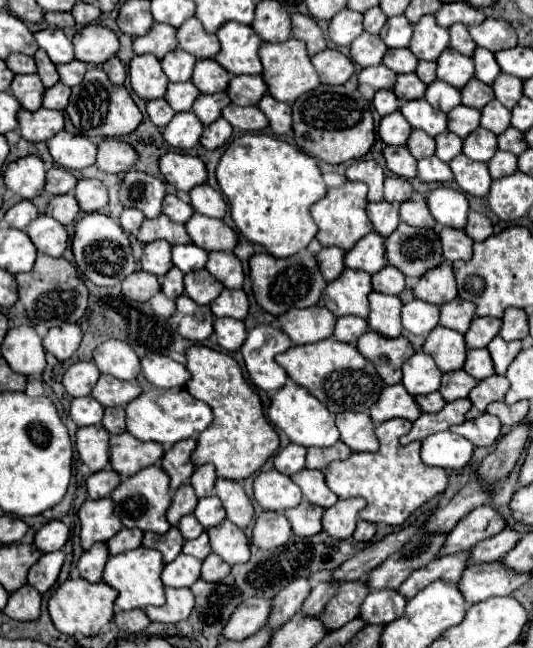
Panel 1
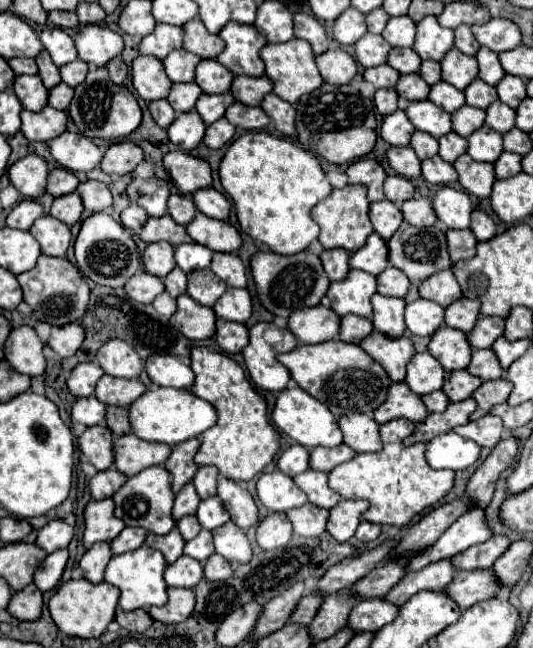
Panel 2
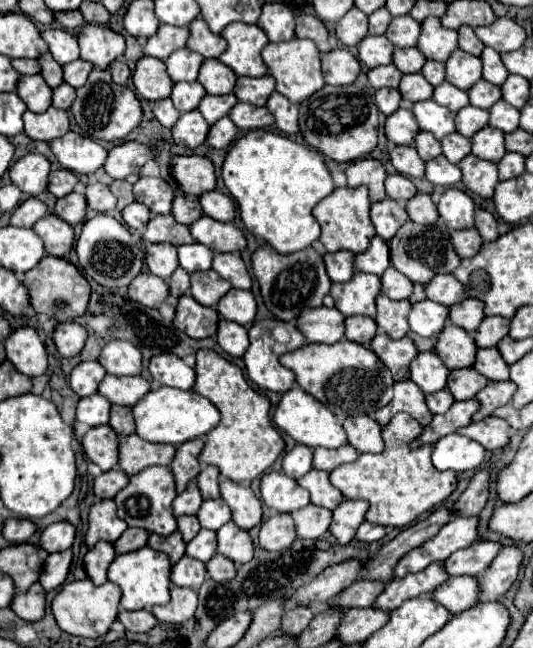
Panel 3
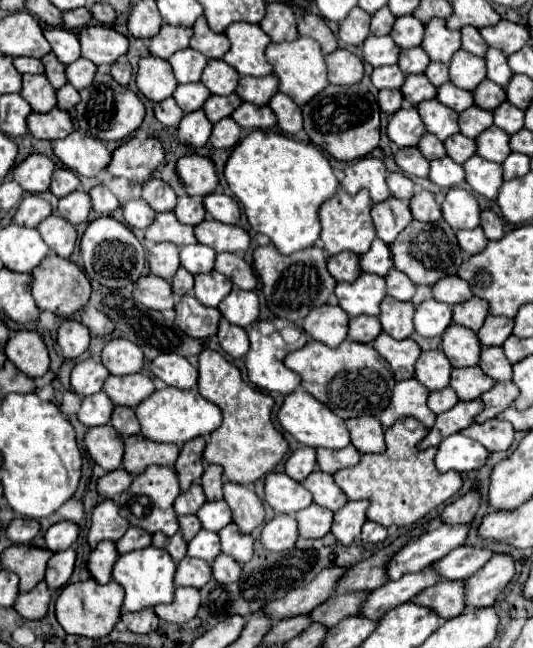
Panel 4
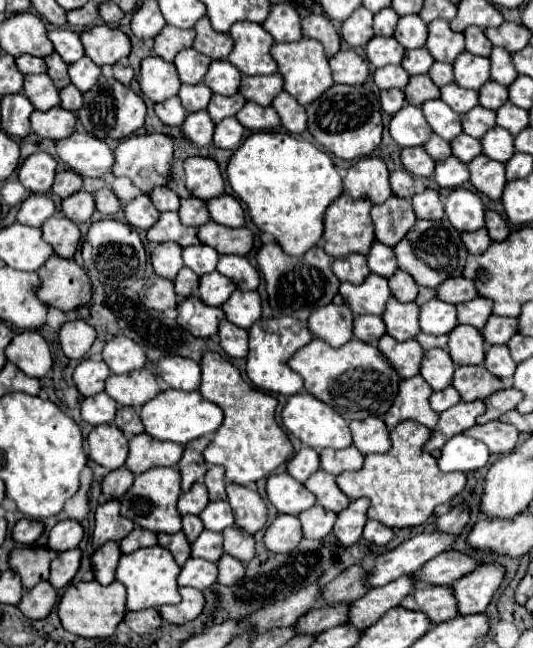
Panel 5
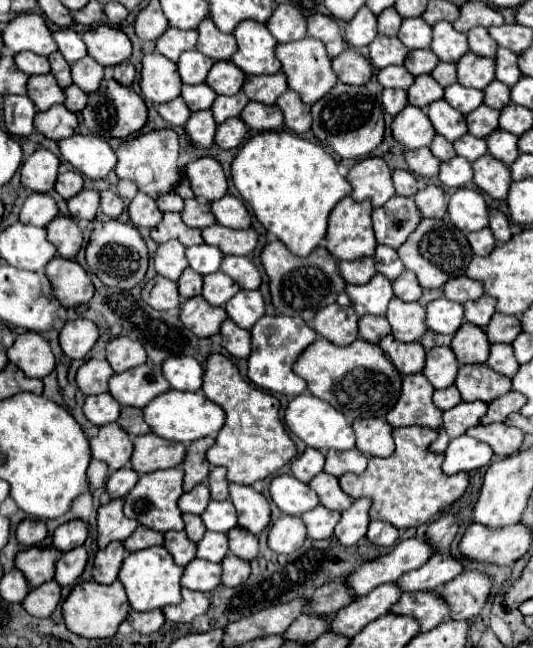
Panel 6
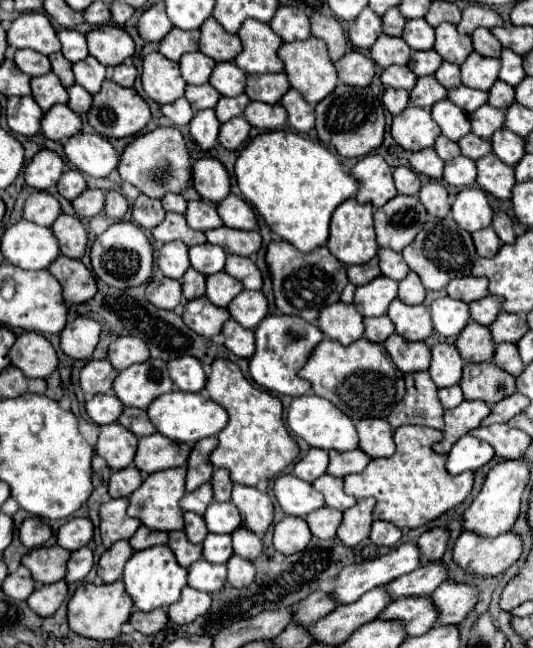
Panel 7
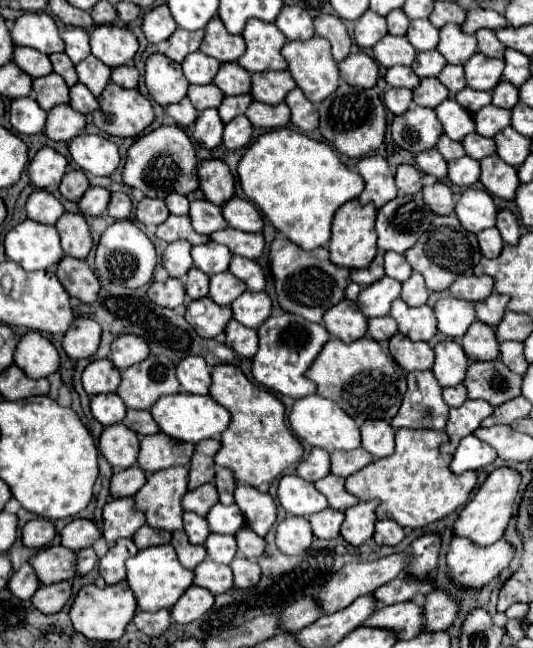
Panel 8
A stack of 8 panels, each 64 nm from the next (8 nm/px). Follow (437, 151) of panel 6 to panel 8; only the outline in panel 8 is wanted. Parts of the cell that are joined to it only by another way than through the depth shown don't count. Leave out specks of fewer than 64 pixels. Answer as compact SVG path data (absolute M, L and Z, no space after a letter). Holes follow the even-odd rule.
M442 134L442 136L440 136L440 140L438 140L438 144L436 144L436 150L444 156L444 160L446 160L446 162L450 162L450 160L456 160L456 158L462 158L462 156L464 156L464 148L462 148L462 144L460 144L460 142L450 140L446 134Z

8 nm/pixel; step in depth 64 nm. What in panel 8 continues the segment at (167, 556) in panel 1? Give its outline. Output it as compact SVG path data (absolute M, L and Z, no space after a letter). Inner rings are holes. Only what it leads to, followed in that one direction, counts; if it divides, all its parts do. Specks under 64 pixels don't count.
M178 530L172 534L172 542L170 542L178 554L178 560L184 568L194 570L196 564L200 564L206 558L206 548L204 546L194 546L188 542L188 536L184 530Z

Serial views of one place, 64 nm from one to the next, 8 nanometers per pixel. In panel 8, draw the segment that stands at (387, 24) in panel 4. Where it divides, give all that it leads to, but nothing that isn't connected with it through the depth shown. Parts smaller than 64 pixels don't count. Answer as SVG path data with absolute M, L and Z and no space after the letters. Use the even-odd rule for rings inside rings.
M392 10L386 16L386 22L388 22L388 34L394 34L394 36L404 36L410 24L410 20L404 16L402 10Z

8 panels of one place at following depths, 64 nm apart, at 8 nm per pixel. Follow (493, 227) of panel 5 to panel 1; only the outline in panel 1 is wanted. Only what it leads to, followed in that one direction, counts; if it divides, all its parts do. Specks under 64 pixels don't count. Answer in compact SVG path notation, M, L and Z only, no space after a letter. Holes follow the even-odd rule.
M468 212L468 224L464 228L464 232L474 240L474 242L482 242L492 234L492 222L478 212Z

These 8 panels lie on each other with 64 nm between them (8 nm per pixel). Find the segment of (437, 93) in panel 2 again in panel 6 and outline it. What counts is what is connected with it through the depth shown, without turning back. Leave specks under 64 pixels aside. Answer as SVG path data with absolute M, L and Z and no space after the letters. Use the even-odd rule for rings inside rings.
M452 84L448 88L444 88L444 100L456 108L458 112L462 112L464 116L468 112L472 112L474 108L478 108L482 104L484 92L482 90L474 90L474 88L464 88L460 84Z

